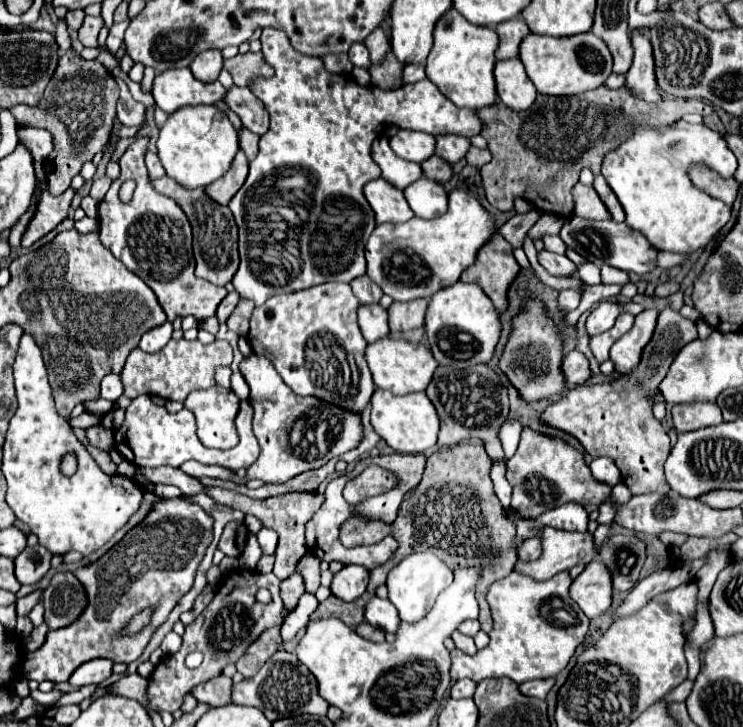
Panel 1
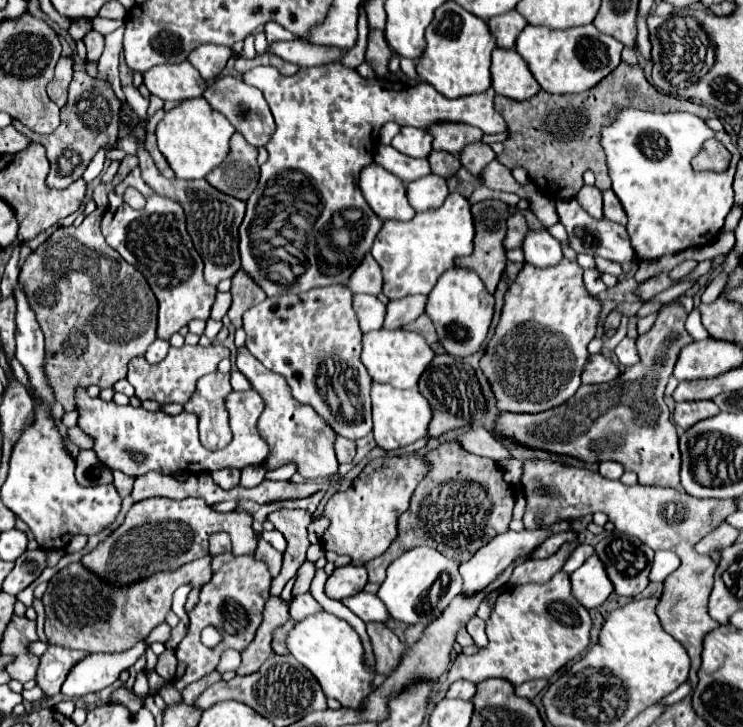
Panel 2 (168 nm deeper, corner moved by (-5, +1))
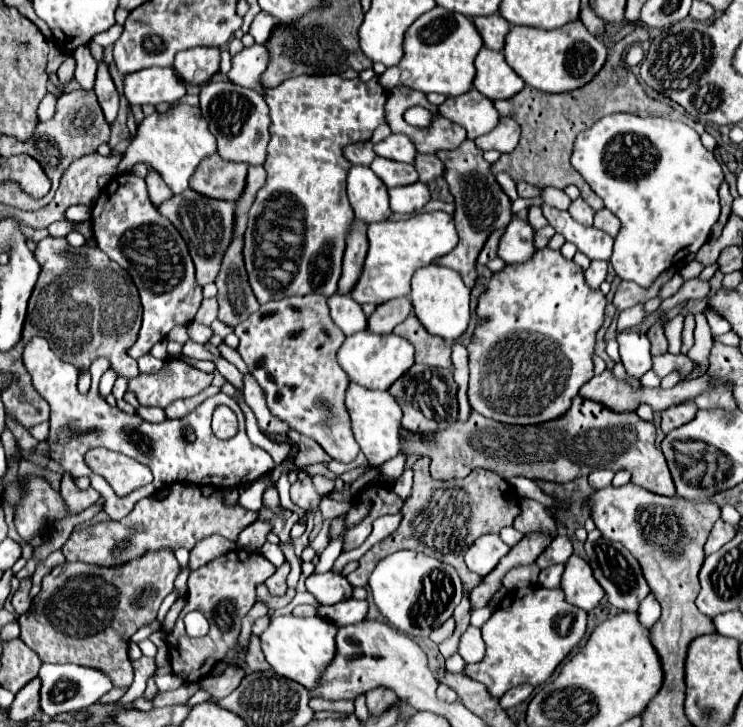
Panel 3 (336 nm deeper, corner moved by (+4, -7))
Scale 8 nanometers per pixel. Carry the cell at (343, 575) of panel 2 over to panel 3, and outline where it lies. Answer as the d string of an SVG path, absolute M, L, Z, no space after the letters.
M336 572L310 574L306 578L306 588L318 600L318 604L336 604L352 596L350 582L342 574L336 574Z

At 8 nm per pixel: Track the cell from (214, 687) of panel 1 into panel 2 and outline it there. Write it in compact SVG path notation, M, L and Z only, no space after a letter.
M211 672L211 676L205 676L205 678L191 683L181 692L185 704L193 704L201 692L205 692L209 686L213 686L219 680L221 680L221 674L219 672Z

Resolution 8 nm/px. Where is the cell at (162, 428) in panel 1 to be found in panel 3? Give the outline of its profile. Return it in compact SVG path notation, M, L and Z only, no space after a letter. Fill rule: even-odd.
M34 336L34 340L30 340L24 346L24 360L26 360L26 370L32 374L34 388L50 404L50 418L58 418L58 420L50 422L50 434L46 438L46 442L50 444L50 458L54 462L58 462L62 466L62 470L66 474L70 474L74 480L82 478L82 476L90 478L90 486L96 492L100 492L100 496L104 500L104 512L110 516L110 520L122 520L126 514L132 512L132 508L138 500L148 498L162 488L168 488L176 480L196 484L196 486L210 484L212 488L226 490L226 488L238 488L242 484L256 482L258 478L262 478L264 474L268 474L276 468L272 456L248 440L246 428L244 428L244 414L242 414L238 402L234 402L226 394L216 394L216 396L204 400L194 412L190 412L184 418L167 419L164 422L152 424L152 422L142 420L138 414L126 414L118 408L108 406L106 400L100 396L98 382L100 382L100 376L110 368L110 360L98 358L92 362L92 383L88 394L78 392L76 368L72 364L64 362L62 358L58 358L50 350L46 338ZM220 404L230 406L234 410L234 414L238 416L236 438L218 440L212 434L212 428L210 428L212 414L214 414L214 408ZM186 426L192 426L194 432L198 432L198 438L192 444L184 442ZM96 446L104 446L108 450L128 454L130 458L138 460L140 464L150 466L150 470L154 474L154 482L146 488L140 488L140 492L126 496L126 500L118 500L118 496L114 496L114 492L110 492L110 484L106 484L106 480L102 480L102 476L90 472L90 468L86 468L86 464L82 464L82 456L90 448L96 448Z

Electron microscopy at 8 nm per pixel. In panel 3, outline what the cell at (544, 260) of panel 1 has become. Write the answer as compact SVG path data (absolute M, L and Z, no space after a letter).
M512 216L512 222L506 226L500 244L498 244L498 256L506 264L518 264L526 258L530 258L536 248L532 246L534 230L526 220L520 220L518 216Z

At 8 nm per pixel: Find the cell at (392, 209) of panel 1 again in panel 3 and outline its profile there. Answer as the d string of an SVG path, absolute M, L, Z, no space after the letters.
M352 166L348 170L346 190L356 218L368 224L388 220L388 188L368 166Z

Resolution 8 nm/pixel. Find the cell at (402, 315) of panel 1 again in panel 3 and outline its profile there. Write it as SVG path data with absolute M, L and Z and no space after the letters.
M404 296L384 302L376 306L372 316L368 316L368 330L374 334L390 334L394 326L404 322L410 312L412 312L412 304Z

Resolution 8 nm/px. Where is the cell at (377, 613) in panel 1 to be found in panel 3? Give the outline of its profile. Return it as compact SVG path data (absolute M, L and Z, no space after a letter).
M356 598L342 600L334 606L320 606L318 608L318 616L336 624L336 626L350 626L354 622L360 622L366 618L366 612L368 612L368 602L356 600Z

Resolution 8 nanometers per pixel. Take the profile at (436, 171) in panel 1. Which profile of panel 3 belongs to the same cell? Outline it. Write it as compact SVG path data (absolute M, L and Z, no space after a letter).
M418 154L418 158L414 158L414 166L418 170L420 182L430 182L438 176L442 176L442 162L436 158L436 154Z

